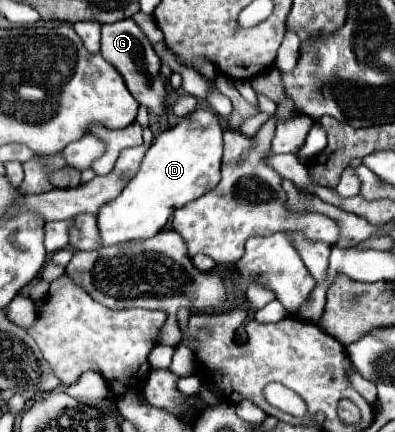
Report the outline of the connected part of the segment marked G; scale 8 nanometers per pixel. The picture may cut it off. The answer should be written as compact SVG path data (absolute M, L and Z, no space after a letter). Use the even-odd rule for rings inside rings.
M122 19L118 23L102 25L102 57L116 67L116 71L122 75L128 91L134 95L134 99L146 107L156 119L162 119L166 109L166 83L160 75L160 57L140 31L140 27L132 19Z

